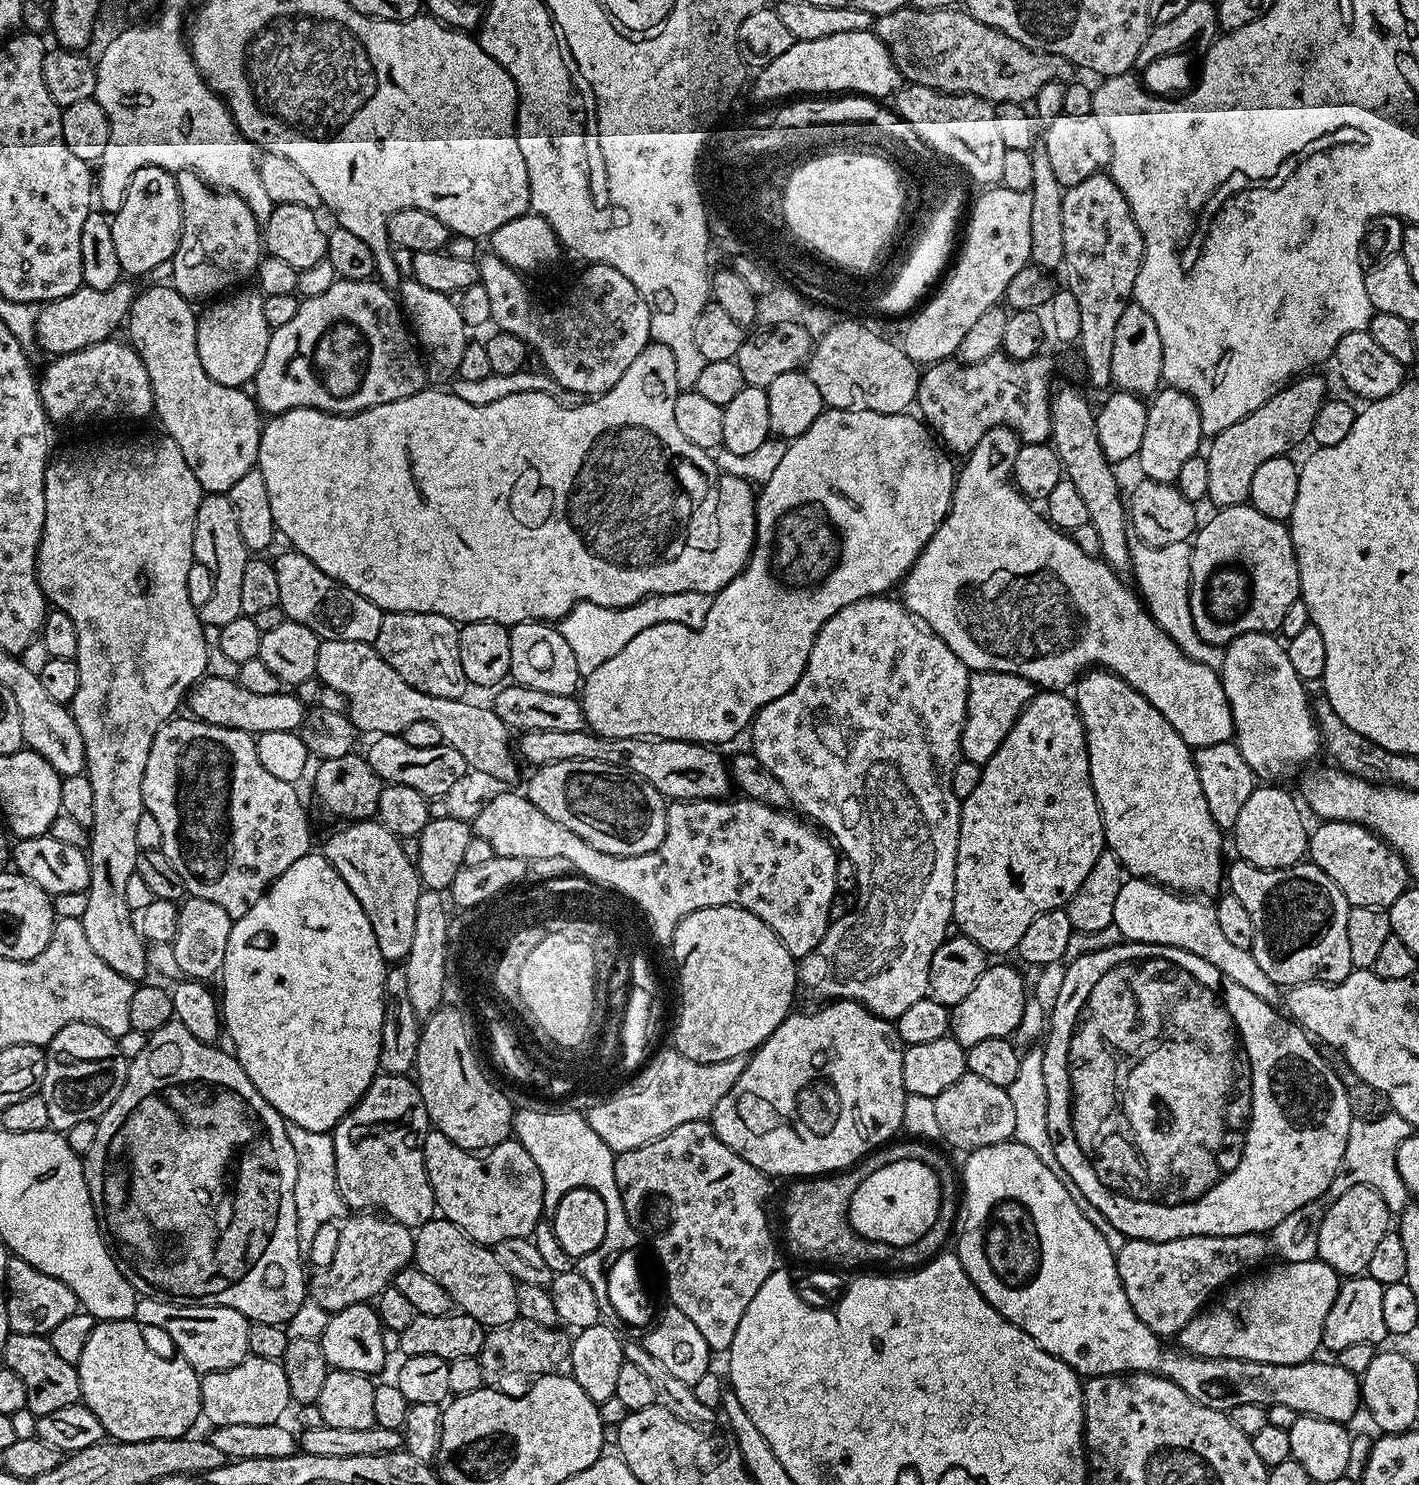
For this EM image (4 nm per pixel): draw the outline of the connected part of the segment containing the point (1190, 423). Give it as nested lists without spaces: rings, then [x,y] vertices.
[[[1161,387],[1148,404],[1146,434],[1142,438],[1138,457],[1140,468],[1144,471],[1141,472],[1143,479],[1159,484],[1175,484],[1178,470],[1182,470],[1182,465],[1201,451],[1200,440],[1204,439],[1202,418],[1198,418],[1198,406],[1194,398],[1176,388]]]

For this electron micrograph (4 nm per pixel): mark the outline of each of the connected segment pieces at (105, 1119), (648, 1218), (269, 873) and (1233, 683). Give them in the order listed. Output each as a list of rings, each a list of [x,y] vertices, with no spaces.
[[[179,1022],[167,1024],[158,1031],[151,1033],[146,1042],[146,1050],[142,1050],[142,1054],[138,1054],[138,1058],[130,1061],[126,1082],[122,1086],[118,1098],[114,1098],[114,1102],[110,1102],[110,1110],[103,1112],[100,1119],[96,1121],[94,1143],[90,1145],[90,1150],[82,1159],[86,1182],[90,1190],[90,1198],[96,1211],[96,1221],[100,1223],[100,1230],[104,1234],[104,1243],[108,1246],[108,1253],[114,1258],[114,1262],[120,1273],[126,1278],[126,1282],[130,1282],[132,1289],[141,1297],[175,1298],[180,1302],[201,1300],[205,1304],[217,1304],[218,1306],[226,1306],[230,1310],[238,1310],[238,1314],[242,1314],[249,1322],[270,1322],[281,1326],[287,1325],[288,1320],[294,1318],[294,1314],[298,1314],[298,1310],[303,1306],[306,1299],[306,1264],[302,1259],[302,1249],[298,1239],[296,1207],[294,1206],[294,1178],[298,1178],[298,1162],[294,1158],[294,1146],[290,1146],[290,1138],[286,1138],[286,1121],[284,1117],[277,1114],[274,1106],[270,1106],[266,1102],[266,1098],[262,1098],[262,1094],[258,1094],[254,1082],[250,1082],[246,1070],[242,1070],[242,1066],[236,1061],[236,1057],[231,1051],[223,1052],[220,1046],[216,1044],[207,1044],[198,1038],[194,1038],[194,1034],[190,1034],[190,1030],[186,1030],[186,1026],[182,1026]]]
[[[695,1120],[694,1122],[682,1122],[682,1126],[674,1126],[674,1130],[670,1130],[670,1134],[662,1134],[662,1138],[658,1138],[654,1142],[646,1142],[634,1150],[619,1153],[616,1156],[614,1178],[620,1187],[628,1221],[633,1228],[637,1233],[644,1235],[645,1232],[648,1236],[656,1236],[653,1238],[652,1244],[656,1247],[656,1256],[660,1259],[661,1270],[664,1271],[664,1284],[668,1287],[669,1298],[672,1299],[669,1300],[671,1307],[682,1310],[682,1314],[686,1314],[686,1318],[690,1318],[690,1322],[694,1322],[694,1326],[698,1326],[702,1338],[706,1338],[706,1346],[713,1353],[727,1353],[728,1347],[734,1342],[738,1322],[742,1322],[742,1314],[746,1314],[746,1306],[750,1306],[750,1302],[753,1300],[754,1294],[758,1294],[762,1282],[766,1282],[766,1278],[770,1278],[770,1274],[777,1271],[778,1268],[776,1244],[772,1241],[772,1228],[768,1225],[767,1214],[764,1213],[764,1199],[768,1196],[769,1177],[754,1166],[750,1166],[750,1162],[746,1162],[746,1158],[742,1158],[737,1152],[730,1150],[730,1146],[726,1146],[726,1142],[722,1142],[722,1138],[718,1138],[718,1134],[714,1134],[708,1120]]]
[[[195,718],[180,719],[167,720],[158,730],[158,734],[154,734],[154,742],[150,746],[150,758],[144,760],[144,777],[142,778],[144,811],[154,814],[154,819],[162,830],[162,842],[159,849],[166,854],[166,858],[170,858],[174,870],[178,870],[184,883],[185,893],[188,896],[206,898],[209,902],[218,902],[218,906],[222,906],[222,910],[226,910],[226,914],[230,914],[235,921],[242,918],[242,914],[246,914],[246,910],[250,910],[250,906],[254,906],[254,902],[258,902],[258,898],[264,896],[270,885],[279,876],[286,874],[286,870],[290,870],[290,866],[294,866],[294,862],[298,862],[298,858],[313,851],[312,828],[308,825],[308,816],[304,813],[303,806],[300,805],[300,796],[296,793],[298,791],[297,785],[287,784],[281,782],[279,778],[272,777],[262,767],[262,762],[258,762],[253,733],[234,730],[226,726],[214,726]]]
[[[1251,632],[1234,638],[1224,648],[1224,666],[1219,669],[1218,675],[1224,681],[1226,698],[1230,702],[1234,742],[1242,750],[1242,758],[1246,758],[1246,762],[1250,762],[1250,766],[1256,771],[1257,777],[1288,776],[1295,764],[1304,764],[1315,758],[1316,751],[1321,751],[1320,729],[1316,726],[1310,700],[1308,704],[1305,681],[1294,674],[1288,649],[1275,635]]]

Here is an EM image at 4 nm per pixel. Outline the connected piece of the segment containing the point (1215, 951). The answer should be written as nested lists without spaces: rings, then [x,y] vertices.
[[[1139,878],[1125,879],[1122,890],[1118,890],[1118,898],[1114,902],[1114,918],[1112,924],[1118,928],[1125,941],[1134,944],[1161,944],[1174,946],[1190,954],[1198,954],[1198,958],[1206,958],[1210,966],[1218,966],[1226,978],[1238,982],[1250,994],[1258,994],[1266,1006],[1279,1005],[1282,1000],[1281,985],[1276,984],[1254,962],[1251,950],[1242,946],[1234,946],[1222,935],[1222,926],[1218,926],[1218,914],[1215,907],[1207,899],[1193,898],[1155,884],[1152,880]]]

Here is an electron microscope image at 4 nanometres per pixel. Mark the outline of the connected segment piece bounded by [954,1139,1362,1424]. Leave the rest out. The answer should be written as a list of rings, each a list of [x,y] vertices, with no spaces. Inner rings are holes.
[[[1011,1139],[994,1146],[971,1149],[967,1156],[964,1172],[962,1168],[962,1219],[955,1237],[956,1257],[972,1279],[972,1285],[984,1295],[990,1306],[994,1306],[994,1310],[1030,1334],[1042,1350],[1066,1362],[1081,1377],[1155,1373],[1161,1364],[1169,1368],[1164,1370],[1171,1373],[1172,1381],[1190,1394],[1194,1402],[1202,1402],[1202,1406],[1210,1406],[1219,1412],[1227,1413],[1234,1406],[1254,1402],[1265,1406],[1290,1406],[1290,1410],[1297,1414],[1344,1424],[1355,1414],[1356,1407],[1361,1407],[1359,1379],[1350,1374],[1350,1370],[1342,1370],[1340,1364],[1327,1364],[1321,1358],[1303,1360],[1301,1364],[1267,1364],[1238,1358],[1183,1356],[1179,1351],[1164,1352],[1160,1345],[1163,1344],[1161,1337],[1142,1326],[1138,1314],[1134,1314],[1130,1306],[1130,1298],[1126,1298],[1126,1290],[1122,1290],[1115,1252],[1106,1246],[1106,1238],[1098,1234],[1094,1222],[1082,1218],[1079,1210],[1072,1207],[1072,1199],[1064,1192],[1060,1177],[1049,1173],[1038,1154]]]

